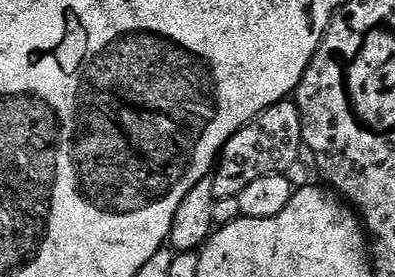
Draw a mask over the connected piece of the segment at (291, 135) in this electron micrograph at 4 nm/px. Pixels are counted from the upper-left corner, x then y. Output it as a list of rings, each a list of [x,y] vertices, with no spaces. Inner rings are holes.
[[[289,98],[262,110],[234,138],[226,142],[220,158],[214,165],[210,179],[214,186],[214,198],[236,198],[258,178],[270,174],[284,174],[297,162],[299,148],[304,146],[302,118],[295,99]]]

